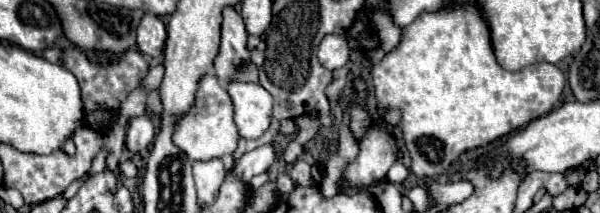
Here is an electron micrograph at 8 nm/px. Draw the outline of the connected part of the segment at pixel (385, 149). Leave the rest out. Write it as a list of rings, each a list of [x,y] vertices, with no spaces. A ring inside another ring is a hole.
[[[367,129],[363,133],[361,139],[357,139],[359,145],[359,155],[347,163],[347,167],[343,169],[343,179],[351,185],[351,187],[369,187],[369,183],[381,183],[387,179],[387,171],[389,167],[397,161],[397,147],[393,137],[389,135],[389,131],[377,131],[377,129]]]

